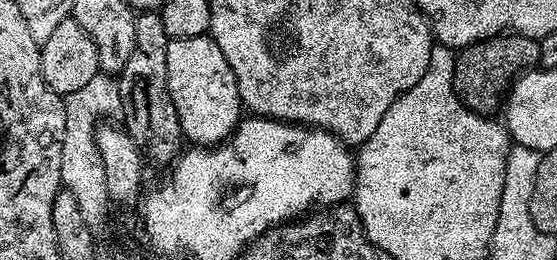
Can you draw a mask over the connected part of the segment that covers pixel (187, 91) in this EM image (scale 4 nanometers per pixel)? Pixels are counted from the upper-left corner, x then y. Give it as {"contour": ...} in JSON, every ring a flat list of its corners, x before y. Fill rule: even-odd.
{"contour":[[211,36,171,38,166,47,166,79,170,87,170,99,174,99,174,111,178,111,181,134,187,140,189,137,193,146,215,147,232,136,242,120,240,92,234,71,230,71,230,63,226,63,226,55,218,51,218,43,214,43]]}

